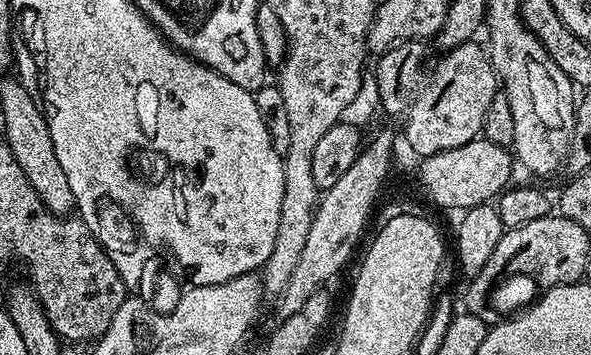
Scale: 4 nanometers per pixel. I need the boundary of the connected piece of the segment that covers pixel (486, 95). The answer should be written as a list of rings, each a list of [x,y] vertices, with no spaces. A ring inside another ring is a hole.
[[[476,41],[464,42],[462,46],[442,53],[433,66],[425,87],[410,104],[410,114],[405,118],[405,142],[427,159],[444,150],[454,150],[473,141],[483,131],[483,120],[491,100],[499,92],[499,79],[489,55],[477,47]]]

